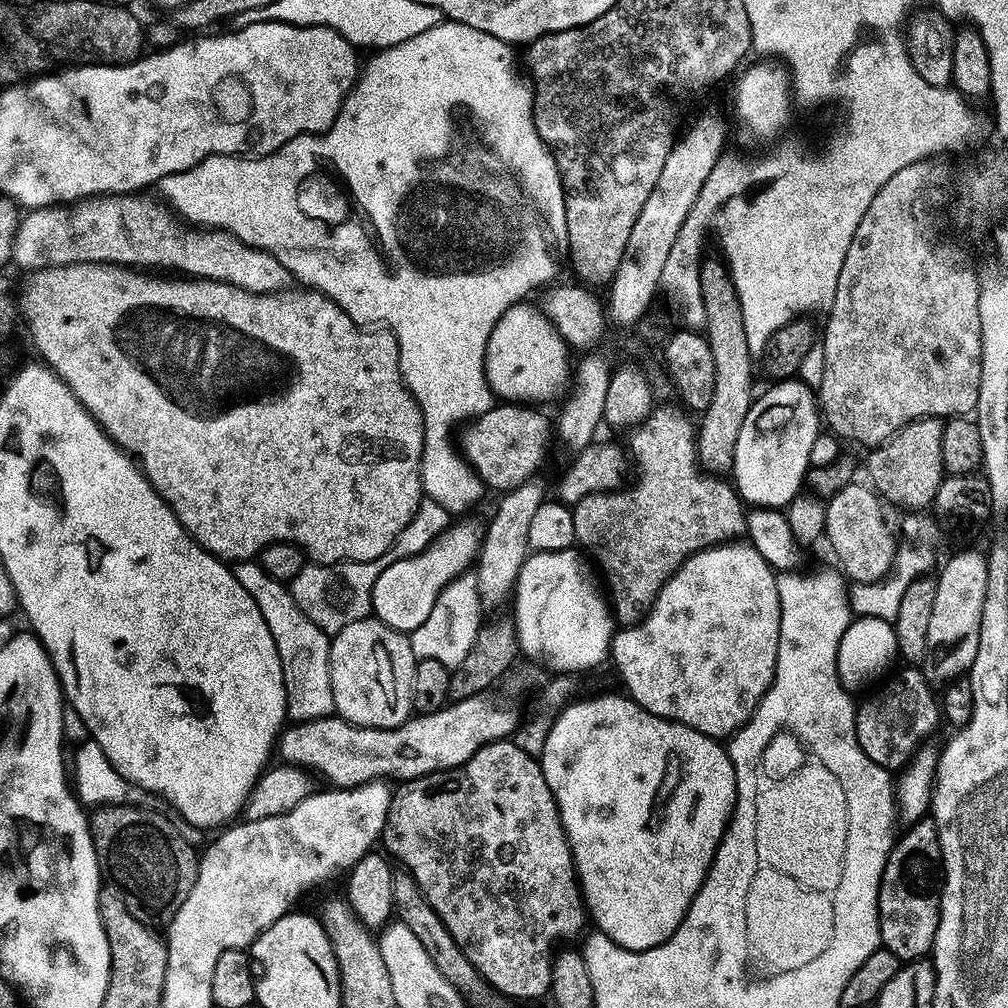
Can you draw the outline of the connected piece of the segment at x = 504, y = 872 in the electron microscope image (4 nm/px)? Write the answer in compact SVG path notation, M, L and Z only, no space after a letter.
M512 738L495 740L493 744L482 746L469 760L462 762L456 768L446 768L413 780L403 781L397 787L400 789L396 788L392 792L389 814L385 820L382 835L382 845L384 844L385 848L383 851L399 867L414 874L414 882L418 882L418 886L422 886L422 894L426 894L426 902L430 902L430 906L434 906L434 910L438 910L438 918L442 918L442 922L446 922L446 930L450 930L450 934L454 934L454 942L458 942L458 946L462 946L462 954L466 954L466 958L470 958L470 962L476 967L483 980L488 983L489 988L495 990L499 995L501 992L502 995L509 996L512 1000L536 1000L539 996L547 997L549 995L552 961L558 948L556 940L572 942L570 940L574 939L576 935L579 937L585 931L586 909L584 898L580 895L580 880L576 877L576 863L572 861L572 847L568 844L564 833L554 794L546 782L543 770L540 769L539 759L535 755L531 756L526 749L519 748L514 741L515 739Z

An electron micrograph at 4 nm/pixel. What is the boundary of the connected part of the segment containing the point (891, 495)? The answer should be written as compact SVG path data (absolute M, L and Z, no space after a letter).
M926 416L898 430L884 444L877 444L868 456L868 476L871 487L889 505L902 504L906 510L920 510L933 503L938 486L945 478L942 458L944 424L937 417Z

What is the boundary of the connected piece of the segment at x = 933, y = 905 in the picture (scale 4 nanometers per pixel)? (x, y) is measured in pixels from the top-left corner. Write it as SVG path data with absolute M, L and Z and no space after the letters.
M921 818L893 844L878 894L880 943L900 961L923 960L931 953L940 921L940 892L944 888L944 859L938 830L931 819Z

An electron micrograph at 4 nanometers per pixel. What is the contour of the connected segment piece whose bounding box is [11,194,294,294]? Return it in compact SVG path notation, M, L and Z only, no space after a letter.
M140 194L93 196L79 202L57 204L55 208L33 208L25 211L13 239L11 263L20 268L28 268L27 270L55 268L65 264L118 264L143 266L148 270L173 268L176 271L173 273L176 274L201 280L221 280L254 294L282 292L293 287L293 273L286 266L282 266L282 262L278 262L274 254L242 242L231 232L199 226L185 227L171 207L160 203L161 205L156 204L151 208L142 197Z

